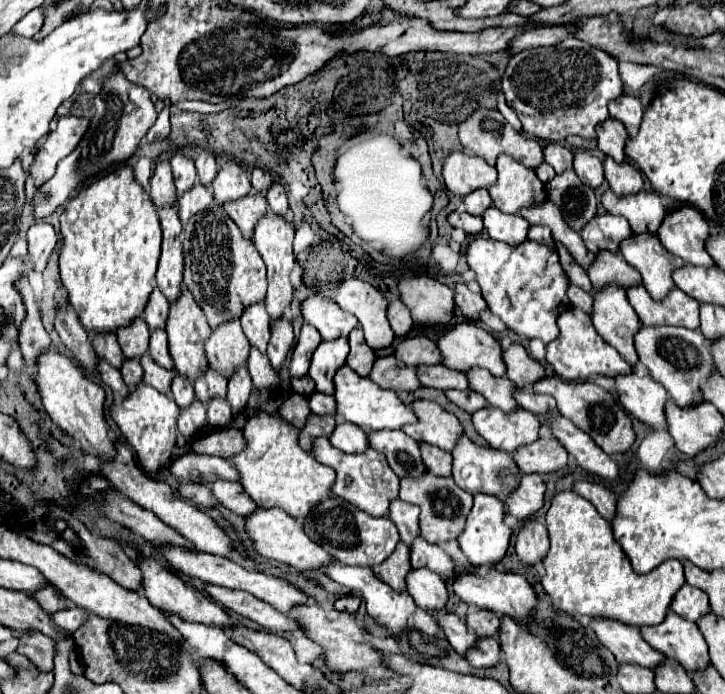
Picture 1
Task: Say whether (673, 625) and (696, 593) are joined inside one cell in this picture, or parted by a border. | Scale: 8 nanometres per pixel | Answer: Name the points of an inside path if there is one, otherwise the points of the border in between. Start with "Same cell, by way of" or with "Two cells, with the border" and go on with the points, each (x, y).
Two cells, with the border (671, 609), (674, 612), (676, 612), (678, 616), (681, 616), (682, 618), (689, 620), (690, 622), (697, 623)

